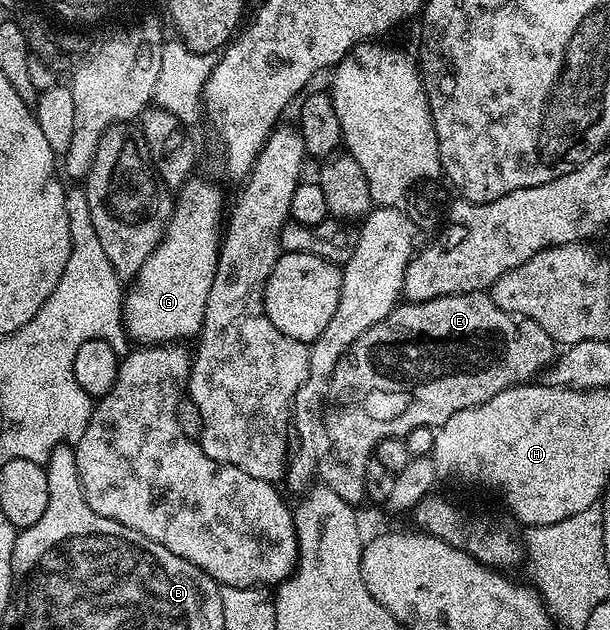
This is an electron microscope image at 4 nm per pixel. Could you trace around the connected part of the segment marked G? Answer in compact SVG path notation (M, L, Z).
M190 178L176 192L177 204L172 204L165 223L165 233L159 245L143 261L143 269L124 288L121 305L121 321L125 325L125 334L130 340L138 339L141 345L176 344L188 341L200 332L205 320L207 297L211 293L211 281L215 281L217 272L217 254L221 252L223 238L223 211L221 215L221 195L213 183L205 179Z

